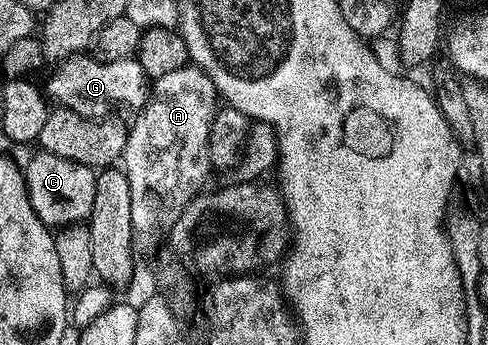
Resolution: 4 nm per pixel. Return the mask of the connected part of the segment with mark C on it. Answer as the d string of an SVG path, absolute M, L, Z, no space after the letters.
M36 153L25 165L25 181L27 199L40 222L48 228L62 228L90 219L96 171L57 155Z

